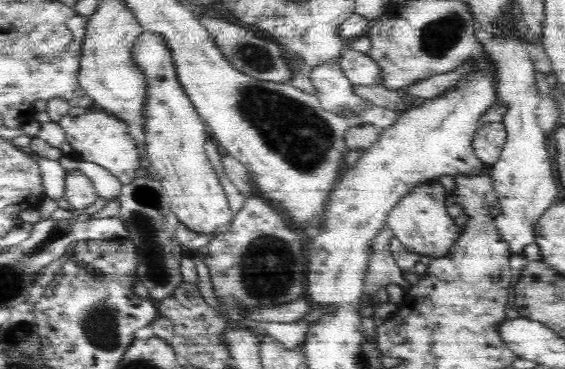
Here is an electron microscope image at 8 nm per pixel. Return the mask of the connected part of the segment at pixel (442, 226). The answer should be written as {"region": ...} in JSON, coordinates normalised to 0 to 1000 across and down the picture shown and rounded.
{"region":[[[747,493],[735,501],[733,512],[690,569],[681,610],[694,621],[697,645],[706,648],[727,683],[761,699],[791,696],[819,623],[819,615],[804,607],[804,591],[789,575],[793,545],[793,523],[782,499]]]}

